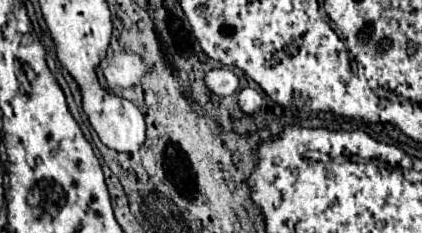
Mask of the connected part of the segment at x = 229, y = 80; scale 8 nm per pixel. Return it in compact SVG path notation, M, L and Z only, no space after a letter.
M212 69L204 75L204 83L214 95L228 97L238 89L240 79L230 69Z

